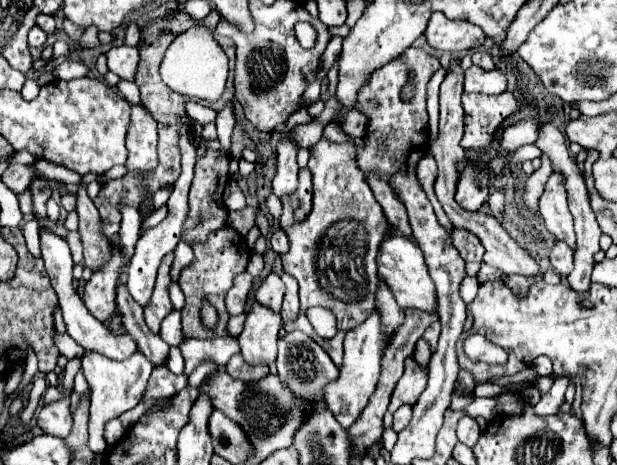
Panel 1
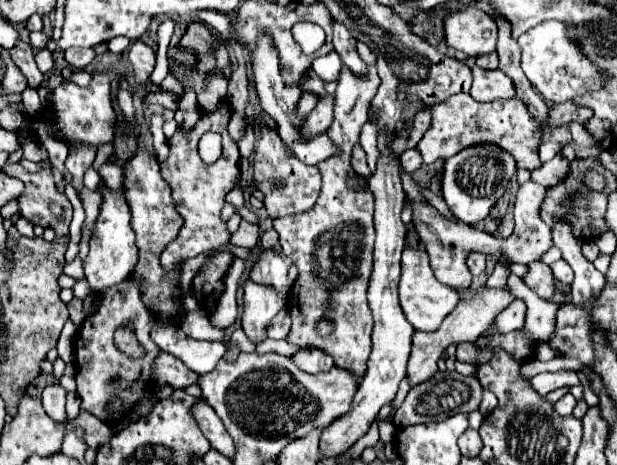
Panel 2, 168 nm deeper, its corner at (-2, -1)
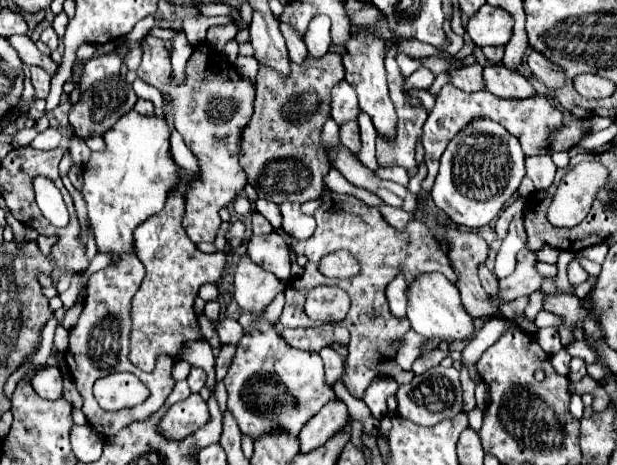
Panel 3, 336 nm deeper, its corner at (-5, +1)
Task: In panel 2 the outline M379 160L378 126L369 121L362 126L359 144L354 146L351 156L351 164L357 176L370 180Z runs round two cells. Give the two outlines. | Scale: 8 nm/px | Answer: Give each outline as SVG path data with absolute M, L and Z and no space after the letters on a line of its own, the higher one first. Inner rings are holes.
M367 122L362 126L360 132L359 144L366 152L368 167L375 170L380 160L380 152L378 150L378 126L372 122Z
M360 144L354 146L353 156L351 156L351 164L357 176L364 177L370 180L373 175L373 170L368 167L367 156Z

